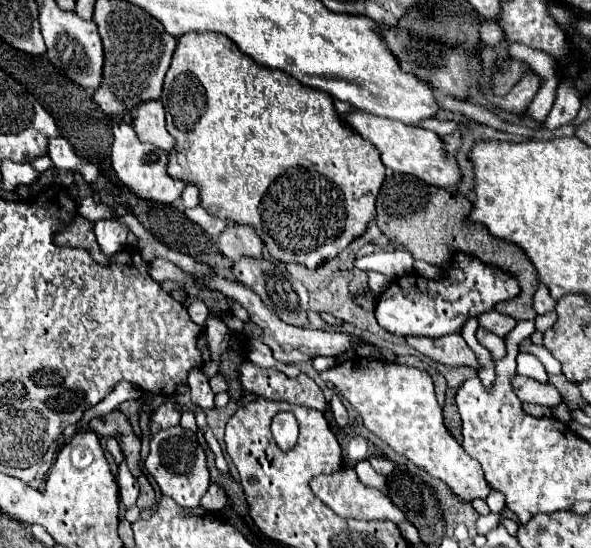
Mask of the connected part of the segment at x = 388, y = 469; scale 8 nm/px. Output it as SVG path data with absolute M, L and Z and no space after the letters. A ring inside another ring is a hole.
M371 456L369 460L371 460L373 468L377 470L377 474L383 474L383 476L391 474L391 472L393 472L393 468L395 468L395 464L393 464L393 462L389 462L389 460L387 460L387 458L383 458L383 456Z

